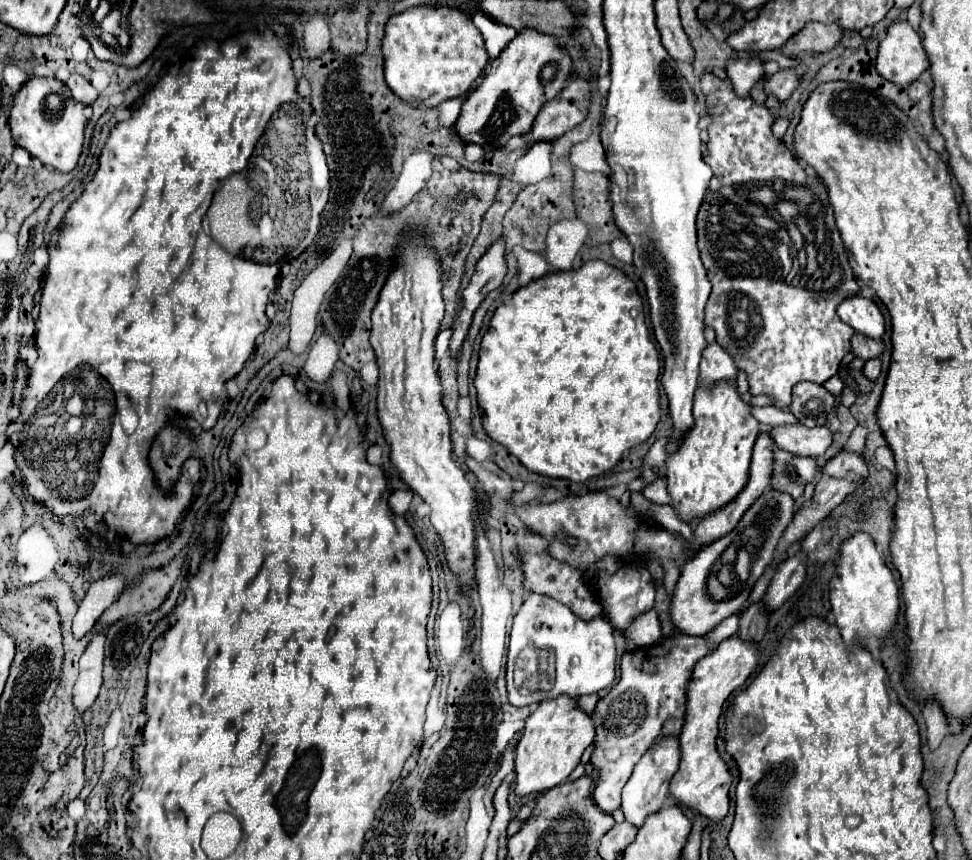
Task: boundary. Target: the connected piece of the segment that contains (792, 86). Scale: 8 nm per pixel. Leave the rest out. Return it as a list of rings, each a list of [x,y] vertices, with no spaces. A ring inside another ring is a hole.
[[[780,70],[766,78],[764,90],[766,90],[766,94],[774,94],[774,96],[778,96],[778,100],[784,102],[792,96],[792,92],[798,88],[798,84],[800,84],[800,74],[796,74],[794,70]]]

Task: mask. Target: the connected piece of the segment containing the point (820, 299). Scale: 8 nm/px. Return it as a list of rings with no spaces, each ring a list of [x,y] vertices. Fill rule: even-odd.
[[[710,72],[702,74],[700,88],[702,88],[702,94],[706,98],[706,112],[712,118],[710,124],[708,124],[708,142],[706,142],[704,162],[714,172],[714,176],[710,180],[710,186],[708,186],[708,194],[704,196],[704,202],[700,206],[700,214],[698,214],[698,220],[696,220],[696,224],[698,224],[698,250],[700,250],[700,256],[702,256],[702,264],[704,264],[706,272],[708,272],[708,280],[712,282],[712,294],[710,294],[708,304],[706,304],[706,326],[714,328],[716,342],[734,358],[738,370],[744,370],[748,374],[750,392],[754,396],[758,396],[758,394],[772,396],[774,398],[774,406],[784,410],[784,408],[790,406],[790,392],[792,392],[794,384],[804,382],[804,380],[816,382],[816,384],[824,384],[828,378],[838,374],[842,358],[850,352],[850,338],[852,338],[854,330],[852,330],[852,326],[844,324],[838,318],[836,308],[848,296],[856,296],[860,292],[860,286],[858,286],[858,282],[856,282],[856,278],[852,274],[852,268],[850,268],[848,260],[846,260],[846,250],[844,250],[840,232],[838,232],[836,222],[834,222],[834,212],[832,212],[832,206],[830,206],[830,200],[828,200],[826,186],[818,178],[810,178],[800,168],[796,156],[788,150],[784,140],[774,138],[772,124],[774,124],[776,116],[766,106],[756,104],[752,100],[752,96],[748,96],[748,98],[736,96],[736,92],[732,90],[732,84],[728,80],[720,80],[714,74],[710,74]],[[782,216],[792,218],[794,224],[800,228],[802,244],[792,244],[788,240],[788,232],[782,230]]]

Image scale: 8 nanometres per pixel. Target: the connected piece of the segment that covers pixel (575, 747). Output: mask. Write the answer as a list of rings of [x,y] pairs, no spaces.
[[[570,696],[542,702],[526,720],[524,734],[516,746],[516,786],[518,798],[550,790],[568,780],[578,766],[582,752],[594,742],[594,726],[588,714],[580,712],[576,700]]]

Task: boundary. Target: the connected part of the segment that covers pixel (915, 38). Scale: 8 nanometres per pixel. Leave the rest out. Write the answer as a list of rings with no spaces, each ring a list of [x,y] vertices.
[[[894,22],[878,48],[878,74],[898,86],[908,86],[928,66],[930,62],[920,34],[908,22]]]

